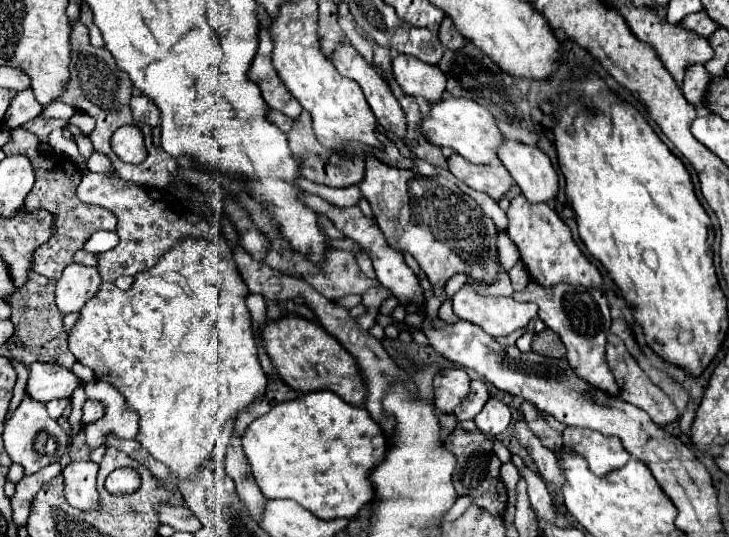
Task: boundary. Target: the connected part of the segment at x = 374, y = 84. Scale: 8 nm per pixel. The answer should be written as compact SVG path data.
M343 41L343 45L339 45L339 47L331 53L329 61L335 65L335 69L337 69L343 77L349 77L349 79L353 79L353 81L359 83L359 87L363 89L363 95L365 95L365 99L367 99L371 111L373 111L375 117L377 117L377 123L379 123L383 129L395 133L399 139L403 139L403 137L405 137L405 115L403 115L403 111L401 111L399 101L397 101L395 95L391 93L389 85L383 81L383 77L375 71L375 67L373 67L371 63L367 63L367 61L355 51L355 47L353 47L351 43L347 43L347 41Z

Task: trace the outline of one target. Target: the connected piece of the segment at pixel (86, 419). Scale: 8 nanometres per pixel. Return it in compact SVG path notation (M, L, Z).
M91 399L85 401L85 407L83 407L83 423L85 425L99 421L103 415L105 415L105 407L101 401L91 401Z

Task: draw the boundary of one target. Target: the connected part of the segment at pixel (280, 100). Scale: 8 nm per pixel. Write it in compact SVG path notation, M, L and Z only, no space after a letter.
M261 27L261 31L259 31L259 49L257 49L253 65L249 69L249 79L259 85L261 95L263 95L265 103L271 109L281 111L283 115L287 115L291 119L297 119L303 109L301 109L299 101L285 89L285 85L277 77L277 73L271 65L271 47L273 47L271 37Z

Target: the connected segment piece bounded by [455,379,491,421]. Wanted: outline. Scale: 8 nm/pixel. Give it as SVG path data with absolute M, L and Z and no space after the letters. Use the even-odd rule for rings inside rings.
M473 379L467 399L455 409L455 417L459 421L473 419L483 409L483 405L489 401L489 397L491 397L491 393L489 393L489 387L485 385L485 381L483 379Z

